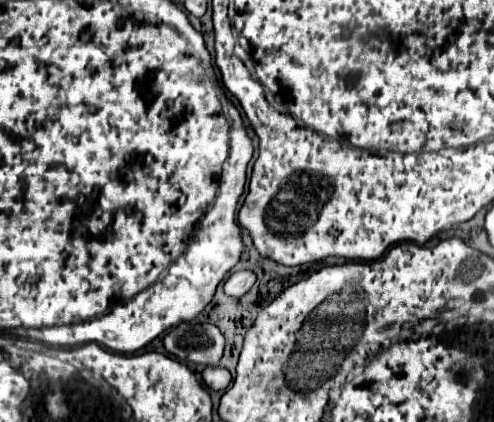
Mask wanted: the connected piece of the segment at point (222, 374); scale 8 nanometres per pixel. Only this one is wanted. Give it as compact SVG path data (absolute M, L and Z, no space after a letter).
M207 367L203 371L203 381L209 389L215 389L215 391L227 389L231 383L231 373L223 367Z

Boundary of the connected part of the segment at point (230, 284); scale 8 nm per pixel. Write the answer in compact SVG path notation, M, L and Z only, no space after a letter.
M237 271L237 273L233 273L233 275L227 279L227 283L225 283L225 293L227 293L229 297L239 299L239 297L243 297L243 295L253 287L255 281L257 281L257 277L255 277L253 271Z

